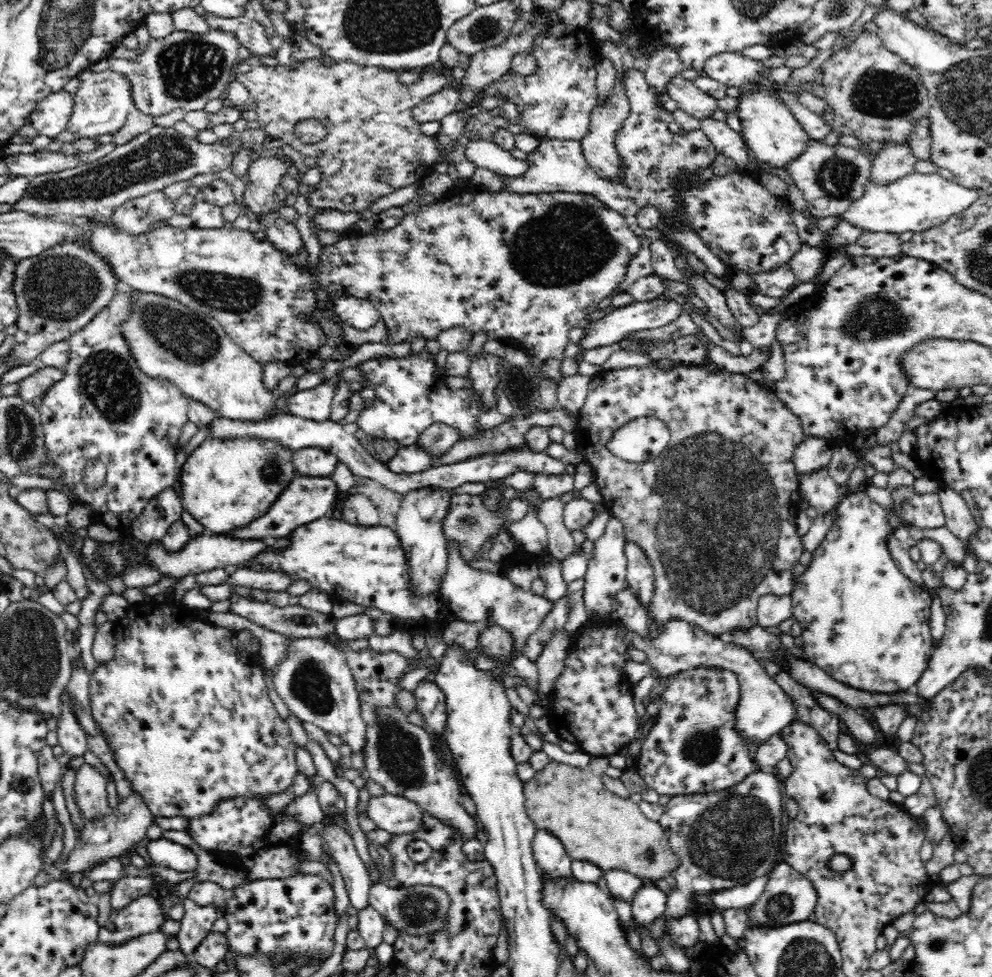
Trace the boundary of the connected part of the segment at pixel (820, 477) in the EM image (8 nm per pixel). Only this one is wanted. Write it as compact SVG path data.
M826 468L810 475L799 475L799 489L803 498L820 515L834 516L836 507L844 497L843 487L828 474Z

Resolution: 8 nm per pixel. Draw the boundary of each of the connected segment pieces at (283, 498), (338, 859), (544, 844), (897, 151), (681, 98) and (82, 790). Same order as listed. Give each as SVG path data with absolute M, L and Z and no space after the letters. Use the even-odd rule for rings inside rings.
M296 475L292 480L291 483L284 489L284 492L280 494L280 496L277 498L276 502L270 507L270 510L268 510L268 514L266 516L262 516L262 520L260 522L253 522L250 526L245 526L242 527L241 529L234 529L231 534L226 534L226 535L231 535L234 538L243 538L246 540L246 538L272 538L275 539L277 536L288 536L291 534L291 532L295 529L298 528L299 526L302 526L303 524L308 524L309 522L314 522L314 520L318 520L319 518L326 517L330 515L330 508L332 508L332 504L336 502L336 496L338 495L338 485L334 480L331 479L331 477L309 477L306 475Z
M326 825L324 826L324 838L331 848L333 860L342 875L350 900L349 905L358 912L368 908L370 877L368 877L368 870L356 851L352 837L342 827Z
M536 828L532 848L537 866L545 872L545 876L550 878L573 876L570 868L573 858L554 834L543 828Z
M882 143L877 154L870 158L870 179L876 183L890 183L905 175L915 172L915 163L918 161L914 151L906 143Z
M682 73L666 80L666 93L676 101L683 114L696 119L705 119L716 110L716 99L700 90Z
M82 764L77 770L75 781L75 800L85 820L94 820L113 812L108 803L106 777L90 764Z

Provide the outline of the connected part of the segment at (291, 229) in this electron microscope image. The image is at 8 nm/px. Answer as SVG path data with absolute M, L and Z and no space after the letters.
M277 211L263 218L262 223L256 225L266 231L267 241L271 242L278 251L282 251L290 258L300 254L302 250L306 251L300 232L294 224L281 219Z

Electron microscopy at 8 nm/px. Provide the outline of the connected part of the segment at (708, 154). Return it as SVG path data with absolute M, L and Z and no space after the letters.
M631 68L623 69L622 82L625 84L628 98L630 99L630 114L623 127L616 135L616 148L618 155L622 157L622 166L624 166L624 180L620 184L613 184L609 180L599 178L592 170L591 166L583 158L583 150L579 141L560 141L556 139L544 139L538 152L529 154L529 168L521 176L500 176L504 188L511 194L527 194L527 193L579 193L588 194L608 205L608 209L612 209L624 217L636 215L644 206L654 205L662 211L664 218L677 219L680 218L681 202L679 181L684 177L696 177L701 170L707 166L713 165L717 158L718 151L714 144L704 134L703 130L696 129L688 131L686 135L680 136L678 133L672 133L667 128L669 121L668 114L664 109L655 106L655 94L649 89L650 85L645 79L645 73L640 70Z

